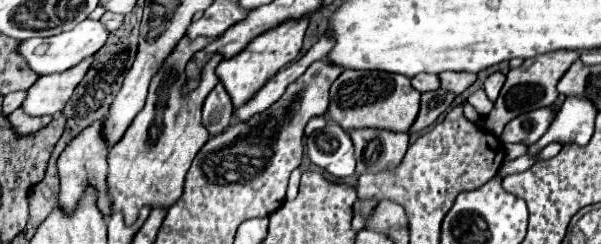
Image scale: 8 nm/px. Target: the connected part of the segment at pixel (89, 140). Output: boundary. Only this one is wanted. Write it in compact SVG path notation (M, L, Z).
M95 122L93 126L85 128L79 136L71 140L71 144L63 150L57 166L59 166L59 178L61 178L61 192L59 192L59 208L65 208L65 212L73 212L77 208L77 200L81 200L83 192L87 186L97 188L97 208L101 208L103 216L111 216L109 212L109 186L105 184L105 168L107 168L107 150L109 146L105 144L101 136L101 126L103 122Z

